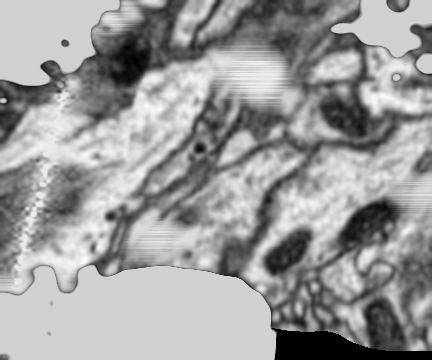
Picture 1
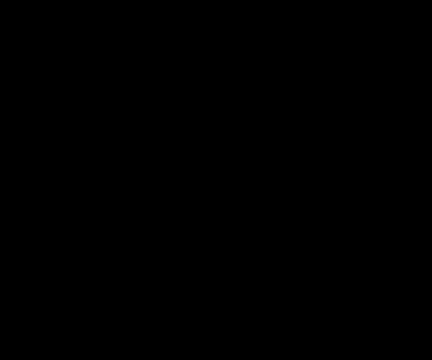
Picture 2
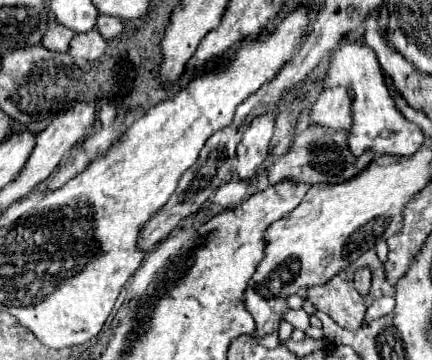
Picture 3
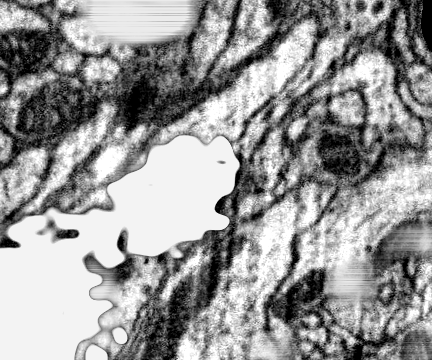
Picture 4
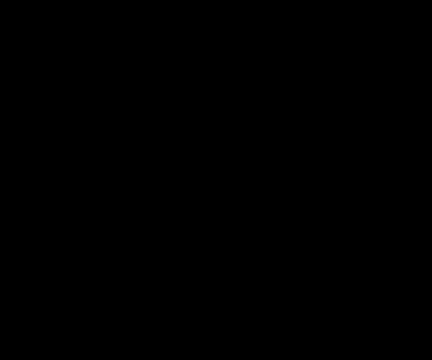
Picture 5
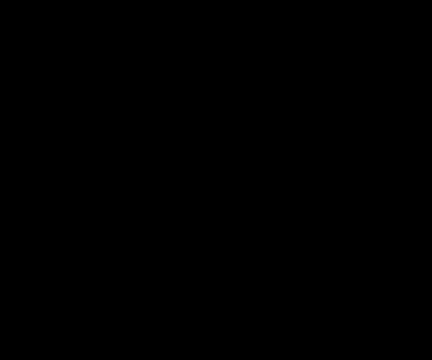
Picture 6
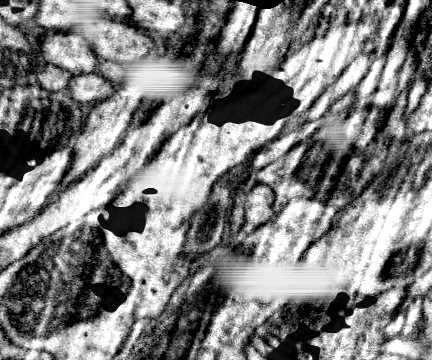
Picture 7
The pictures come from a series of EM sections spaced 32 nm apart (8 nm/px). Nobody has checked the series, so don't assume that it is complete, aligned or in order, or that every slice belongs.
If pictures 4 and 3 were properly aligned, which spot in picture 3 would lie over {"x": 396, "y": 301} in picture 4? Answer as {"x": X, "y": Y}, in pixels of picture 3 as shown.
{"x": 371, "y": 291}

